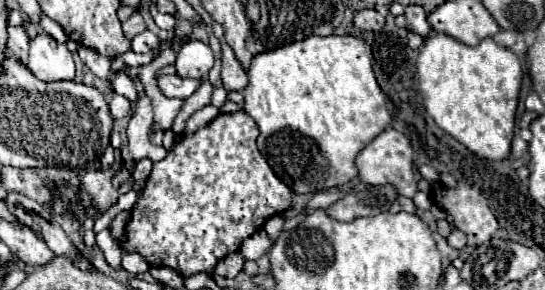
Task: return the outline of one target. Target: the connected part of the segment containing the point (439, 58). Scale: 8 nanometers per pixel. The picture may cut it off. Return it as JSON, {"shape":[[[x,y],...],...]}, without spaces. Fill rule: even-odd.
{"shape":[[[432,33],[430,37],[424,39],[424,47],[420,49],[416,69],[418,69],[418,87],[424,99],[424,109],[442,131],[452,135],[458,143],[462,143],[468,151],[472,151],[480,159],[504,161],[510,157],[510,147],[514,139],[514,119],[522,81],[520,61],[510,49],[496,45],[490,37],[480,41],[480,45],[476,47],[468,47],[448,35]]]}

